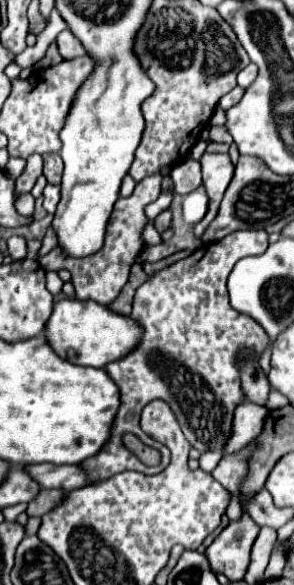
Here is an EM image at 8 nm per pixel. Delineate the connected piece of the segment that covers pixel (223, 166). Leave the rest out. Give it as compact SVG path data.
M205 153L201 157L201 171L203 171L203 185L209 195L209 211L207 215L195 225L195 235L201 237L201 233L207 229L207 225L215 219L219 203L223 199L223 193L233 177L233 163L227 153Z

